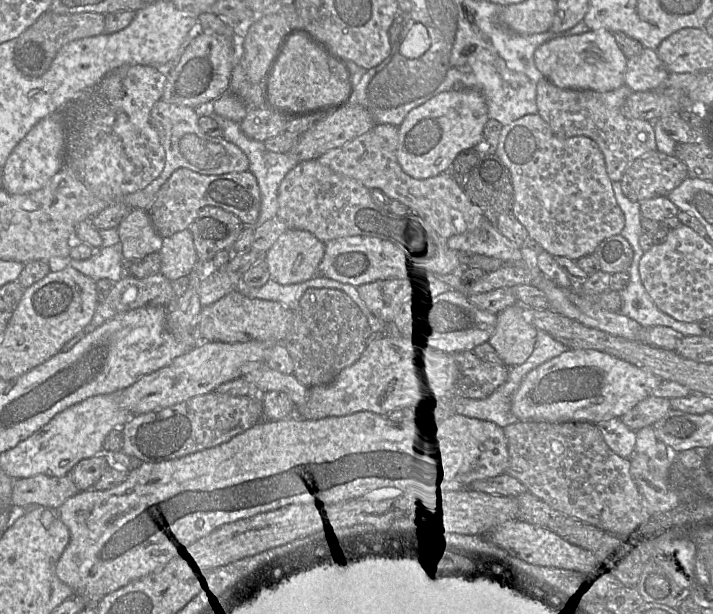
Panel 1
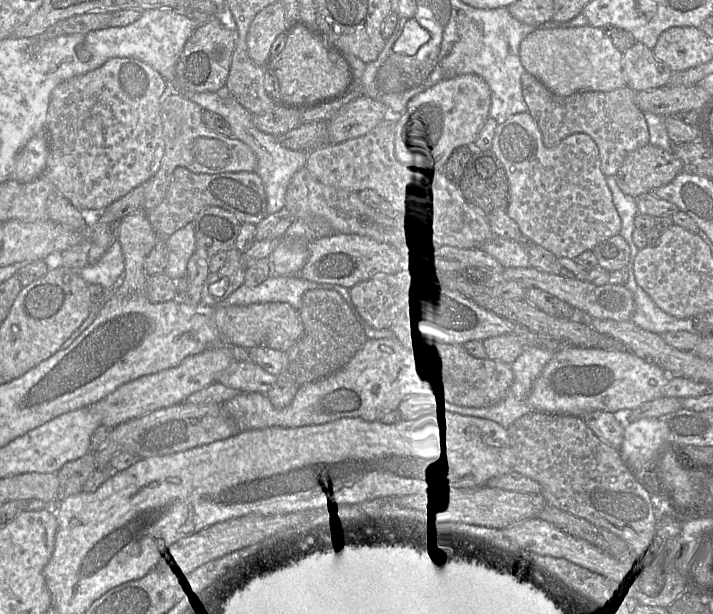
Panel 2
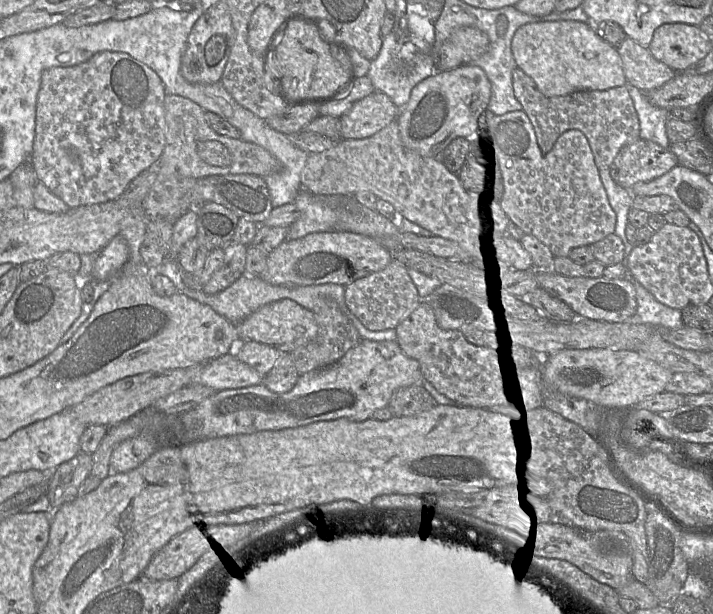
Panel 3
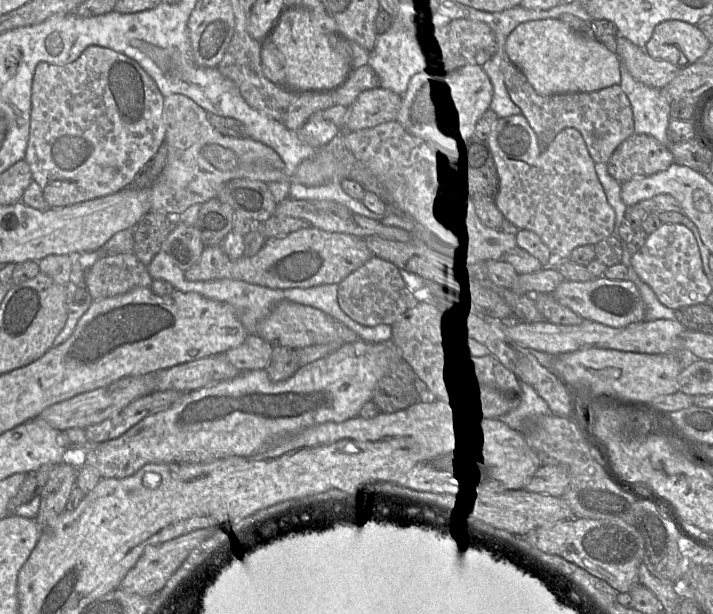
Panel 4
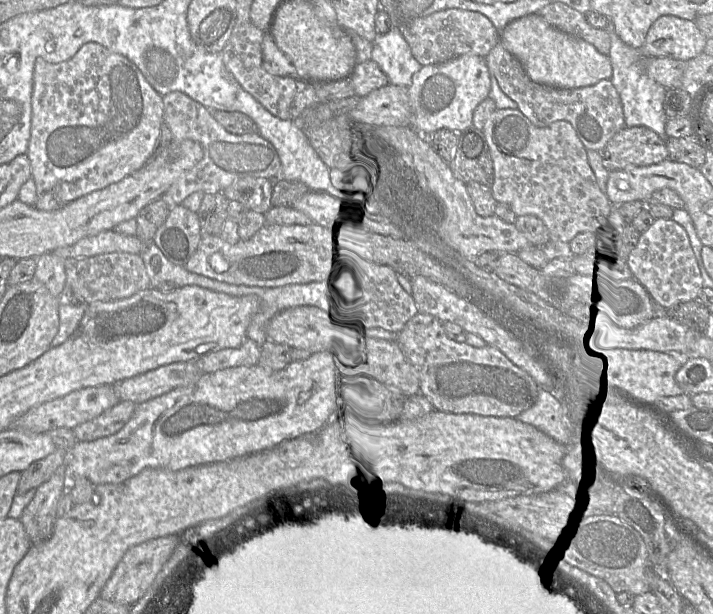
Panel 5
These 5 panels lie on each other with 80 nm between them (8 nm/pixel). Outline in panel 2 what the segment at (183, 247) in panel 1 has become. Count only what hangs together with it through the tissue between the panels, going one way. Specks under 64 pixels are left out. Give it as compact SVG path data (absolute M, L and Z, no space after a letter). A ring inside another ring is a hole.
M193 223L174 232L166 238L168 263L166 273L172 279L187 276L187 263L196 251L196 238Z

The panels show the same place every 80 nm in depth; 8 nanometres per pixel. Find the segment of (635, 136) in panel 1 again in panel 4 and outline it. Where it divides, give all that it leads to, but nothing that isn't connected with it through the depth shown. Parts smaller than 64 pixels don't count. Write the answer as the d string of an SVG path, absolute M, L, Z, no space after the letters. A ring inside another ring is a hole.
M510 59L502 61L501 70L511 99L520 107L543 148L562 130L573 127L581 133L595 163L607 163L615 149L635 133L631 103L619 84L594 92L541 95Z

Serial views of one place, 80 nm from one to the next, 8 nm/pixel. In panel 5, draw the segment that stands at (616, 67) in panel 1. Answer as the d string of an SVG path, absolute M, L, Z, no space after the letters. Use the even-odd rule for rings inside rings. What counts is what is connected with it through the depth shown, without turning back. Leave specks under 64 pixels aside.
M531 14L511 22L501 33L501 42L504 45L504 47L522 63L525 70L529 74L530 78L539 84L557 87L557 88L571 89L571 88L581 88L581 87L591 86L603 79L611 79L612 77L612 73L613 73L612 64L607 55L600 53L595 48L595 46L593 46L589 42L554 28L544 18L542 18L539 15Z

